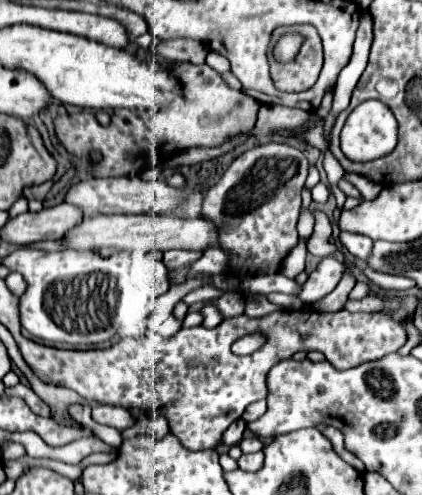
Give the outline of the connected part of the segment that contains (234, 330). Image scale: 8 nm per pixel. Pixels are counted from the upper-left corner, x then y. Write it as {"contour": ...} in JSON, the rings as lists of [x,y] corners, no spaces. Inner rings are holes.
{"contour":[[[282,310],[272,312],[266,316],[250,318],[246,314],[232,316],[222,320],[216,328],[182,328],[170,338],[164,338],[150,348],[142,346],[142,352],[136,356],[128,356],[128,340],[122,340],[110,348],[104,350],[62,350],[62,348],[50,348],[44,344],[38,344],[30,338],[16,338],[18,348],[26,364],[32,368],[32,372],[46,384],[54,386],[66,386],[70,390],[76,390],[84,400],[88,402],[100,402],[110,406],[120,406],[126,410],[148,410],[158,416],[164,416],[170,424],[170,432],[178,436],[178,440],[188,450],[204,450],[204,448],[216,448],[222,444],[222,434],[226,428],[236,422],[248,404],[256,400],[266,398],[266,374],[268,370],[282,362],[284,358],[292,358],[298,350],[318,350],[326,356],[326,360],[336,370],[348,370],[354,366],[360,366],[368,360],[378,360],[390,352],[398,352],[406,344],[406,330],[402,324],[394,322],[388,314],[382,312],[358,312],[352,314],[348,310],[338,312],[316,312],[316,310]],[[252,332],[264,332],[268,342],[250,356],[234,356],[230,352],[230,346],[234,340],[252,334]]]}

